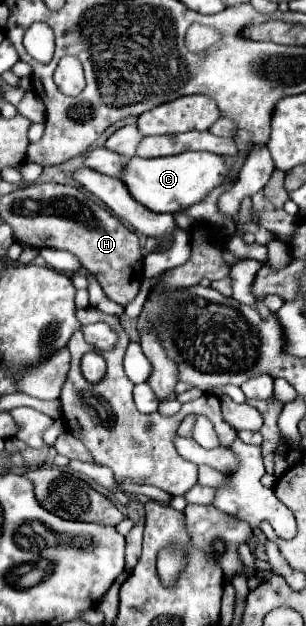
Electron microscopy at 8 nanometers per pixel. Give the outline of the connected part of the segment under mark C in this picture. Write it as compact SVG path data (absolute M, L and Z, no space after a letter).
M183 152L163 158L139 158L133 156L123 172L121 182L127 186L133 200L153 212L179 212L199 202L207 192L217 188L227 176L227 168L221 156L211 152Z

